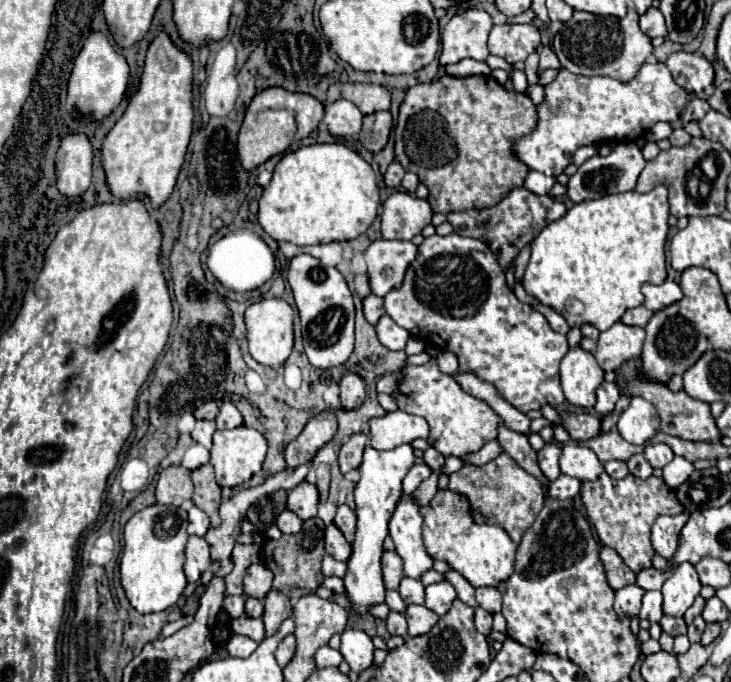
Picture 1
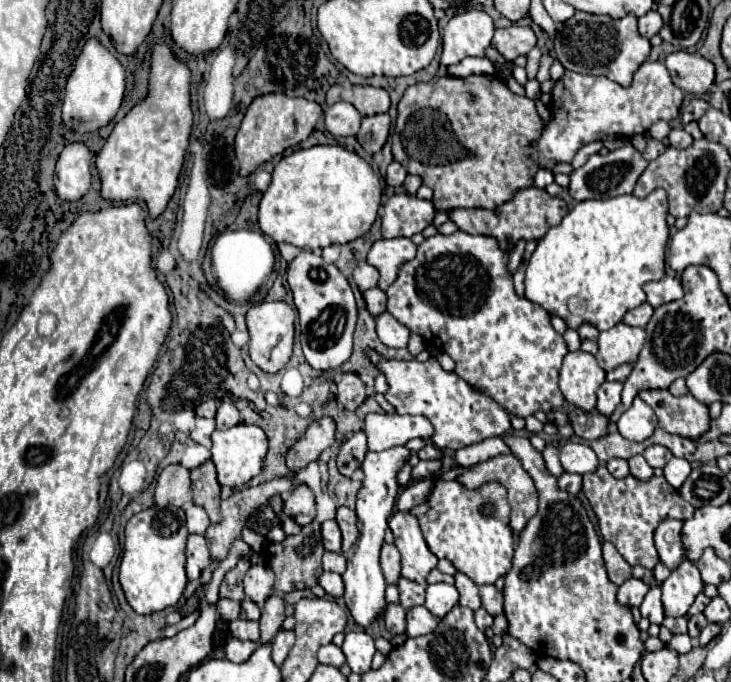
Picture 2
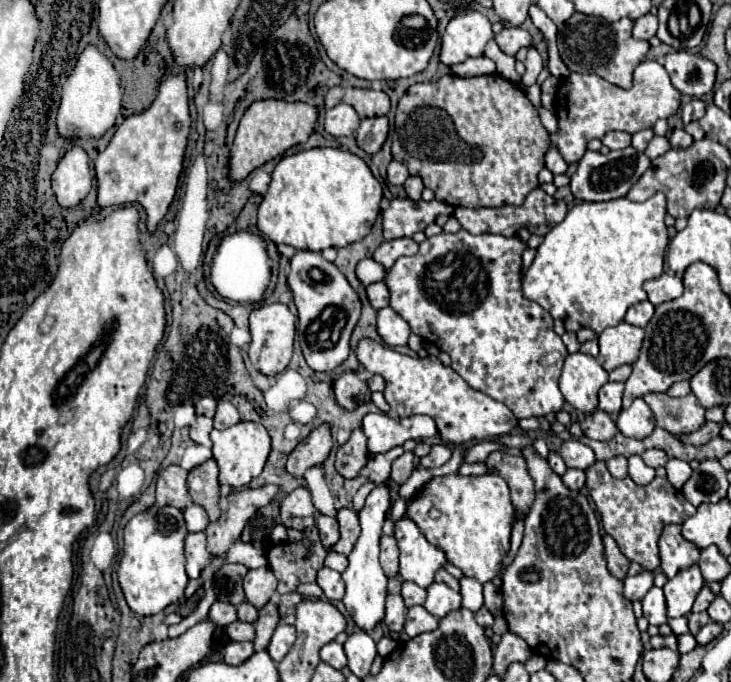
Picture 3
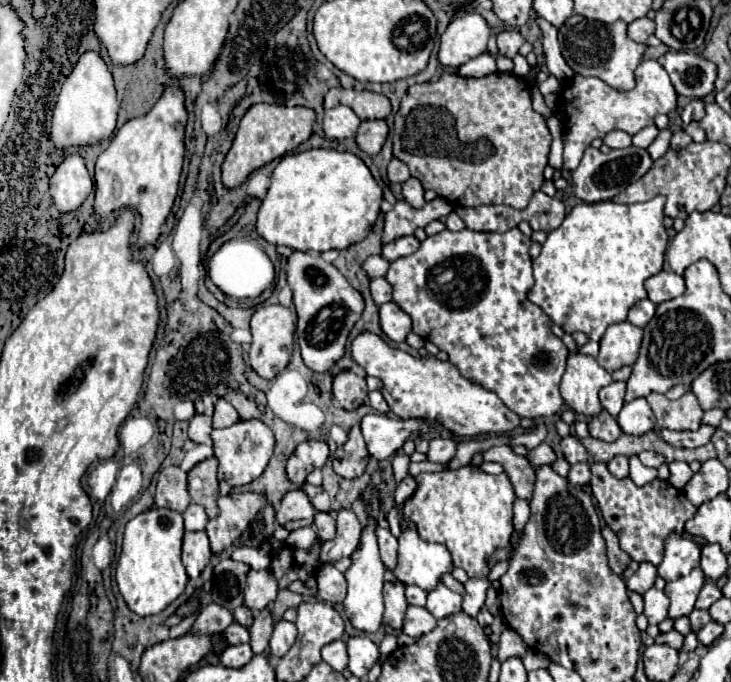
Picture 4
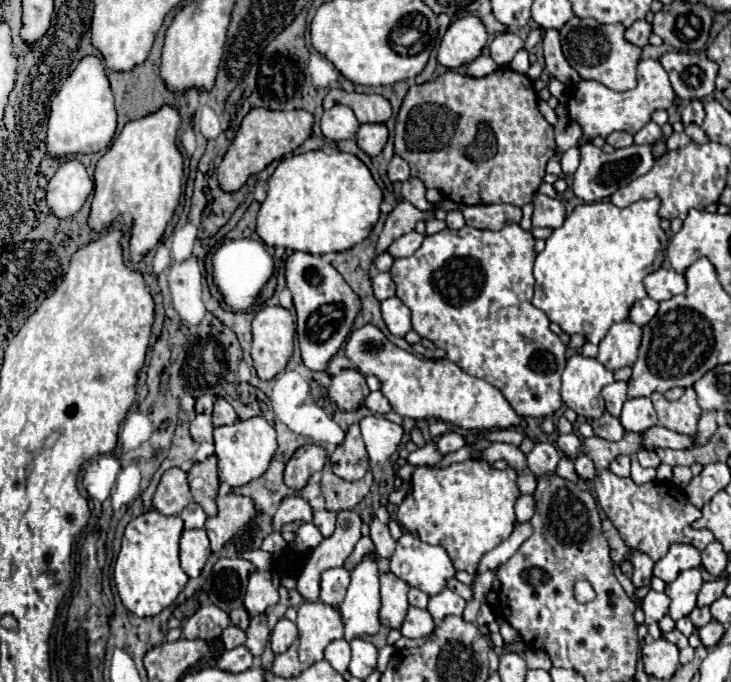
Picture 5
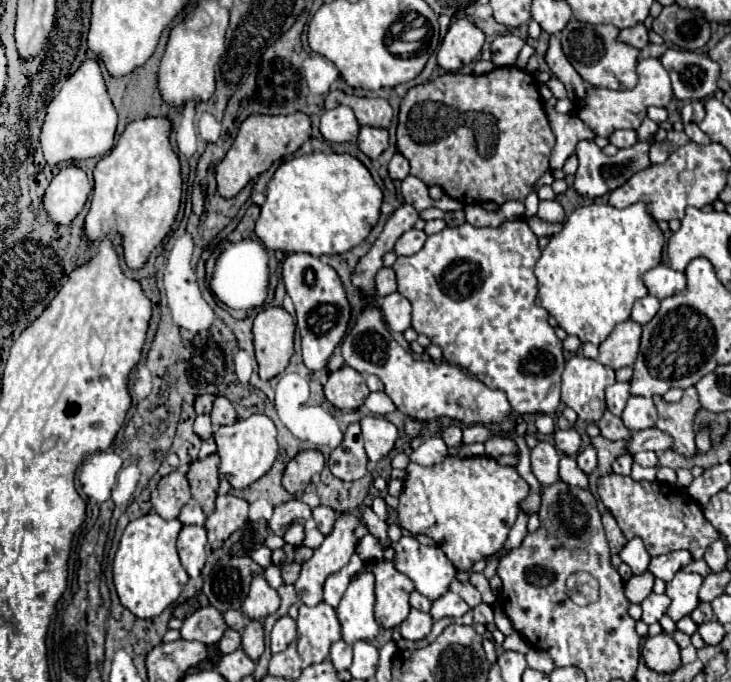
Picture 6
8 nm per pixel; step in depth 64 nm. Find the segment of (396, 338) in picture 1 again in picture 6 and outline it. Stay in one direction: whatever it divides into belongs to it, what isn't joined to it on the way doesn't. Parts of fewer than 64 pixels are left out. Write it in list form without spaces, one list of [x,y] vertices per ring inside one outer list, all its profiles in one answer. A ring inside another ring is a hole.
[[[394,292],[394,294],[386,296],[386,298],[382,298],[380,302],[382,302],[384,320],[386,320],[386,324],[390,326],[392,332],[404,332],[404,330],[410,328],[412,306],[404,296]]]

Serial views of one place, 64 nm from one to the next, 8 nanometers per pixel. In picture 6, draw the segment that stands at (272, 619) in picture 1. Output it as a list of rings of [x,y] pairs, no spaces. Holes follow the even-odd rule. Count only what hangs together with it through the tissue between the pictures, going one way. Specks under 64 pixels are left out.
[[[250,620],[242,632],[242,650],[252,658],[258,660],[264,652],[264,628],[260,620]]]

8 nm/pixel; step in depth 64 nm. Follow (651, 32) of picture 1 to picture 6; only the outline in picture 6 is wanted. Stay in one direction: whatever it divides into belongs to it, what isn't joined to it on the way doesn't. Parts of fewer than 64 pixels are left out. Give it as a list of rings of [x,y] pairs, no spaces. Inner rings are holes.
[[[636,24],[636,26],[632,26],[632,28],[624,28],[624,30],[620,32],[620,40],[622,40],[624,44],[630,44],[630,46],[642,50],[642,48],[648,44],[648,30],[646,30],[644,24]]]

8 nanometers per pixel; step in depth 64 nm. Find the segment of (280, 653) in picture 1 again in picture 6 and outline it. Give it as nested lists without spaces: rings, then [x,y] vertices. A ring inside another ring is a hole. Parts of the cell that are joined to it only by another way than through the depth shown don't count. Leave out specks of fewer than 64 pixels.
[[[282,616],[272,632],[270,632],[270,648],[272,652],[282,652],[284,648],[288,648],[288,644],[296,638],[296,622],[290,616]]]

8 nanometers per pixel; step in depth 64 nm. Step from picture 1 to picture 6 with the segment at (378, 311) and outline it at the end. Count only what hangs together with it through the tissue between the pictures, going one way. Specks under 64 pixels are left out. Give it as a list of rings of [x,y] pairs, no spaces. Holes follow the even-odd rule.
[[[392,268],[378,270],[374,280],[376,280],[376,294],[380,298],[384,298],[384,296],[388,296],[388,294],[392,294],[396,290],[396,274],[394,274]]]

